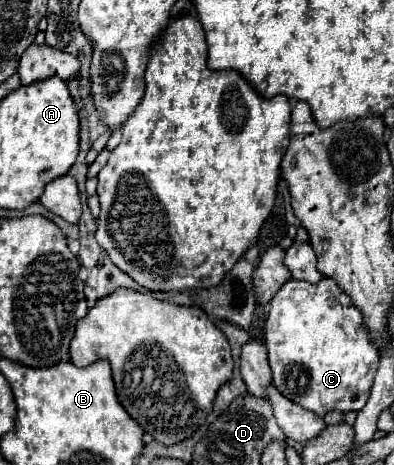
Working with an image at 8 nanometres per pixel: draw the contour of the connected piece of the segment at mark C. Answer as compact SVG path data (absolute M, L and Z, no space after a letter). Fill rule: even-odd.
M322 277L320 283L298 279L286 281L270 301L264 343L268 347L272 381L290 401L314 411L318 417L328 411L360 411L366 405L378 369L378 345L374 345L374 339L364 325L362 311L354 307L350 295L346 295L332 277Z

